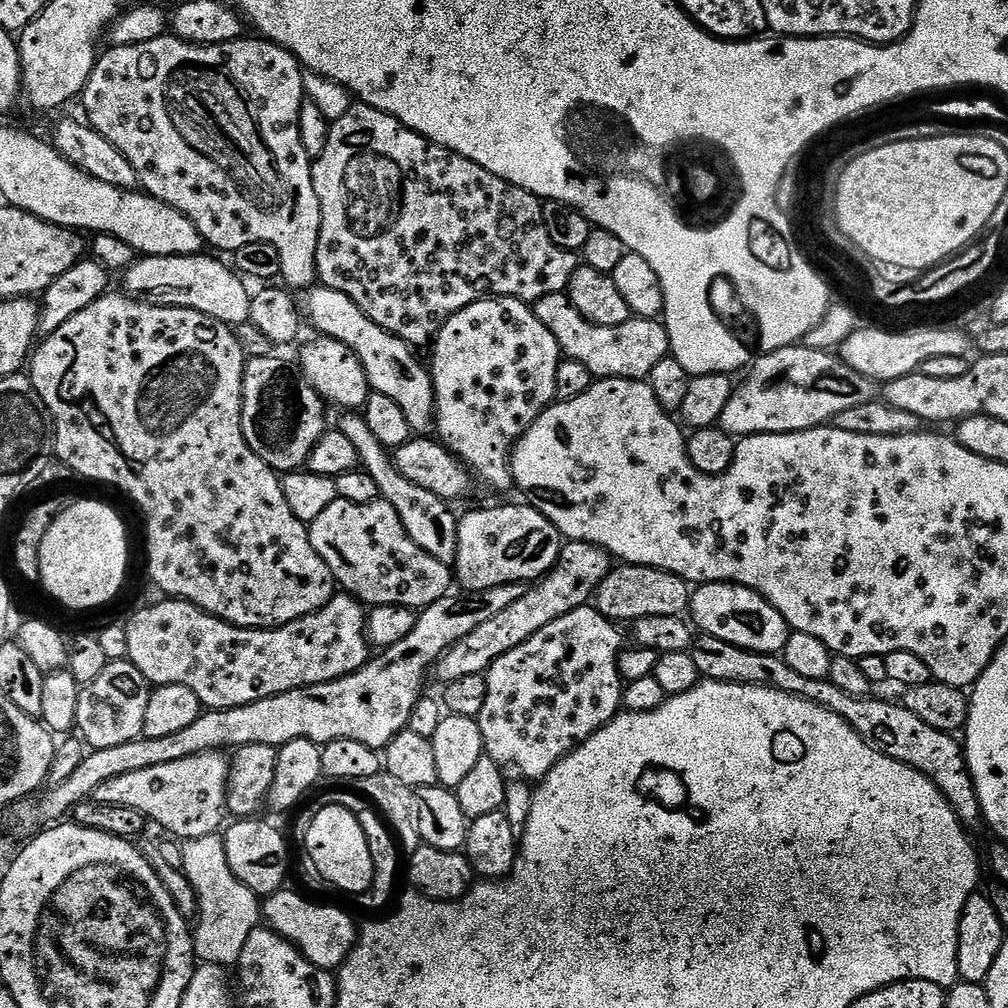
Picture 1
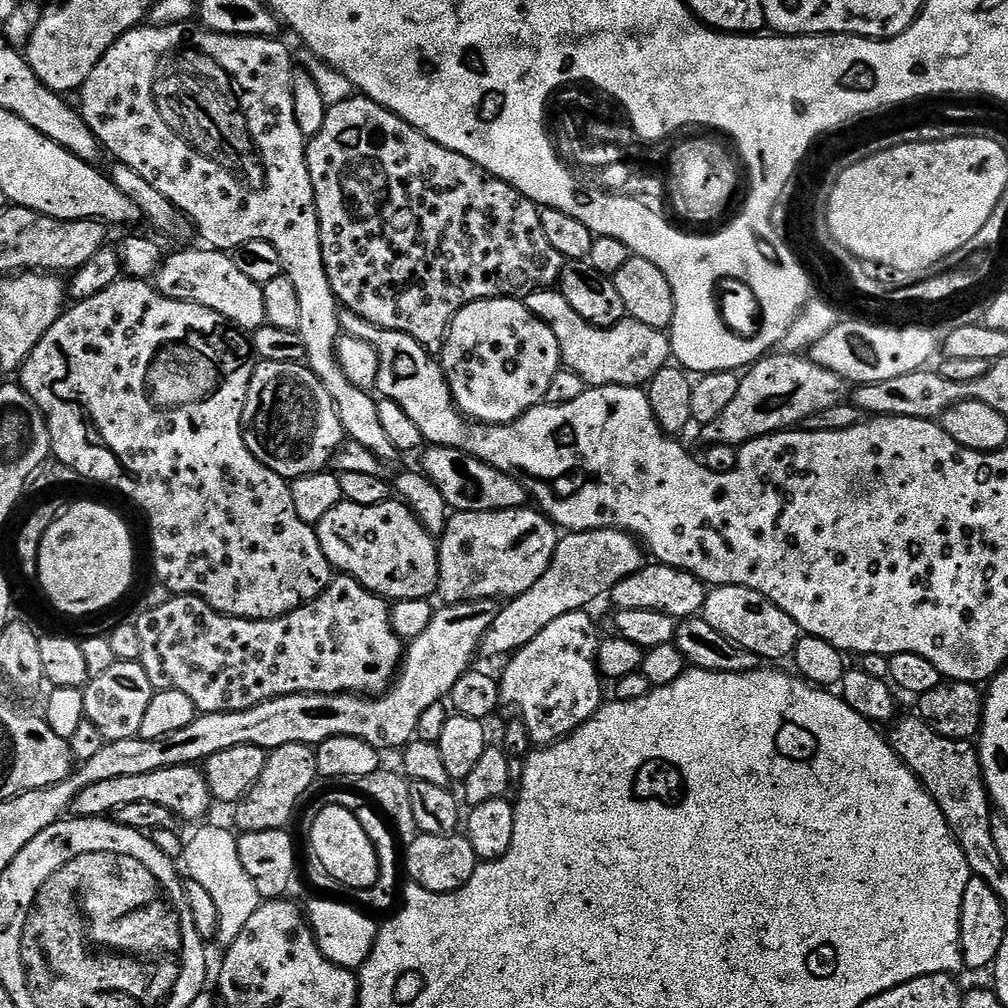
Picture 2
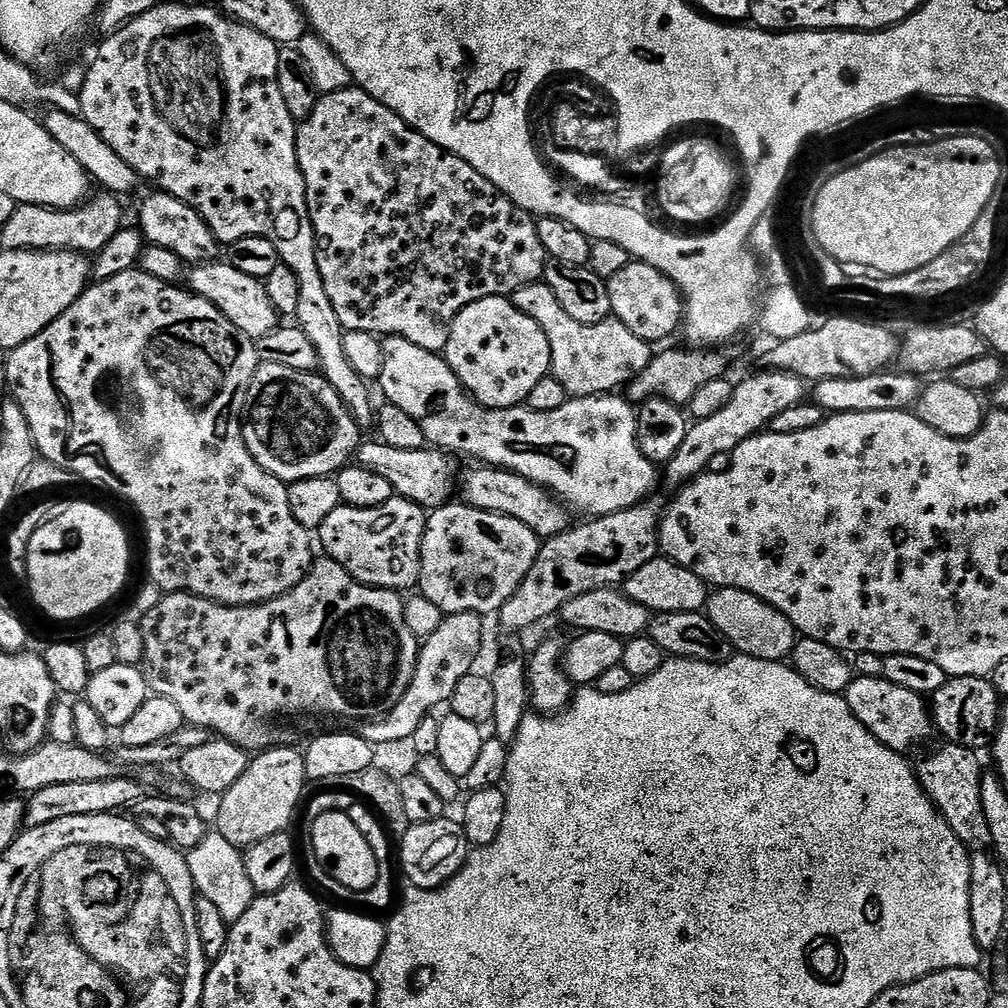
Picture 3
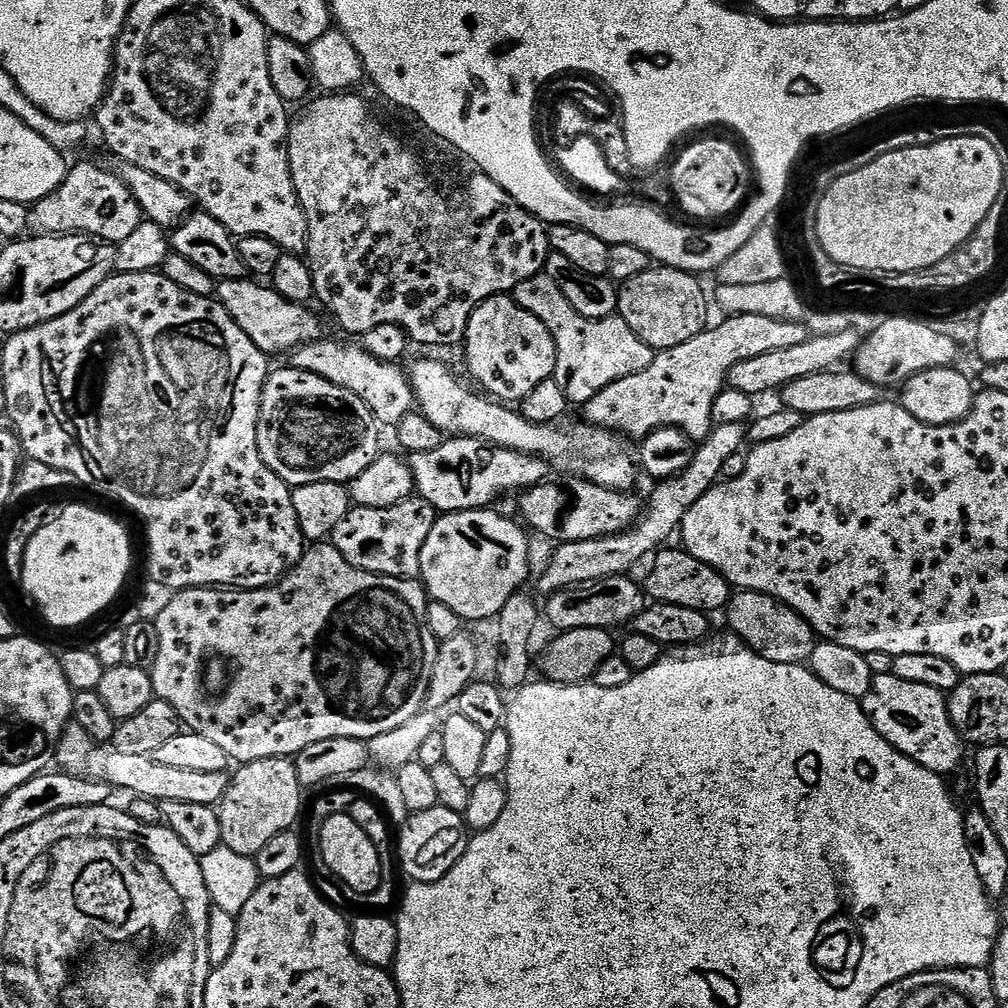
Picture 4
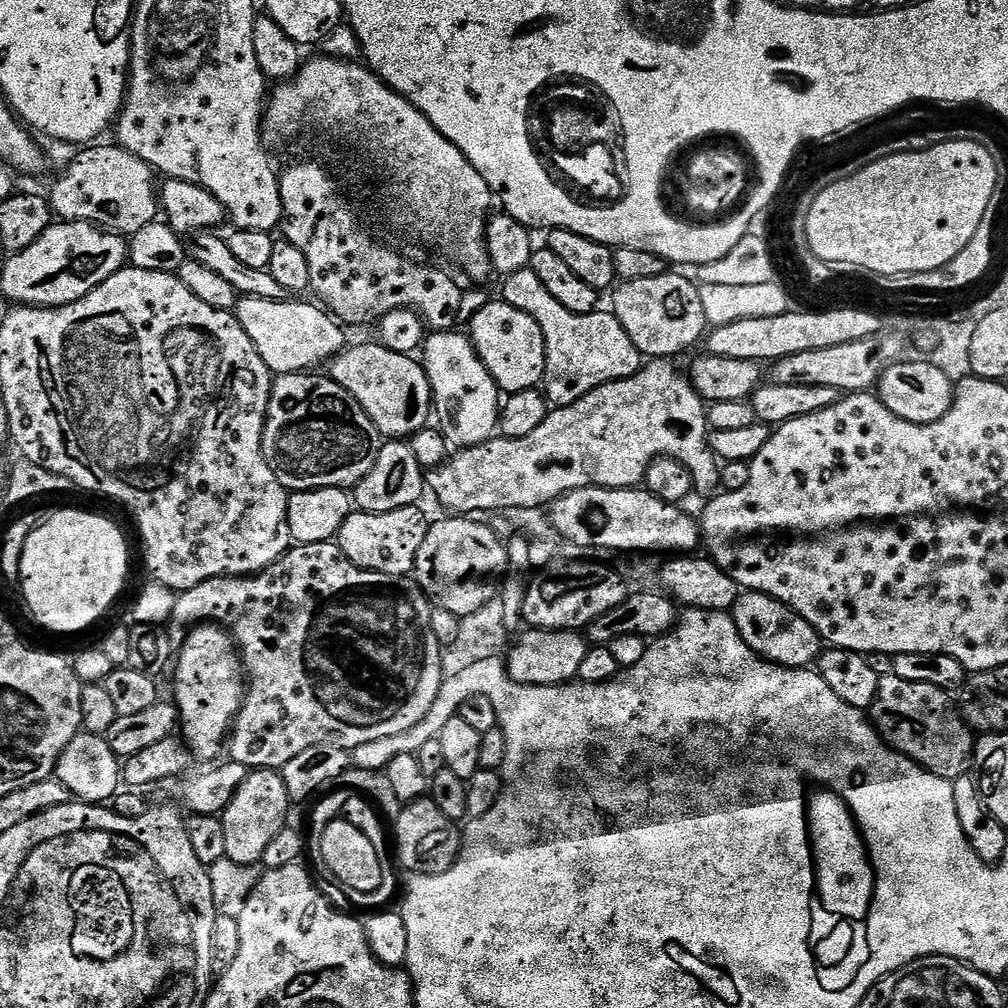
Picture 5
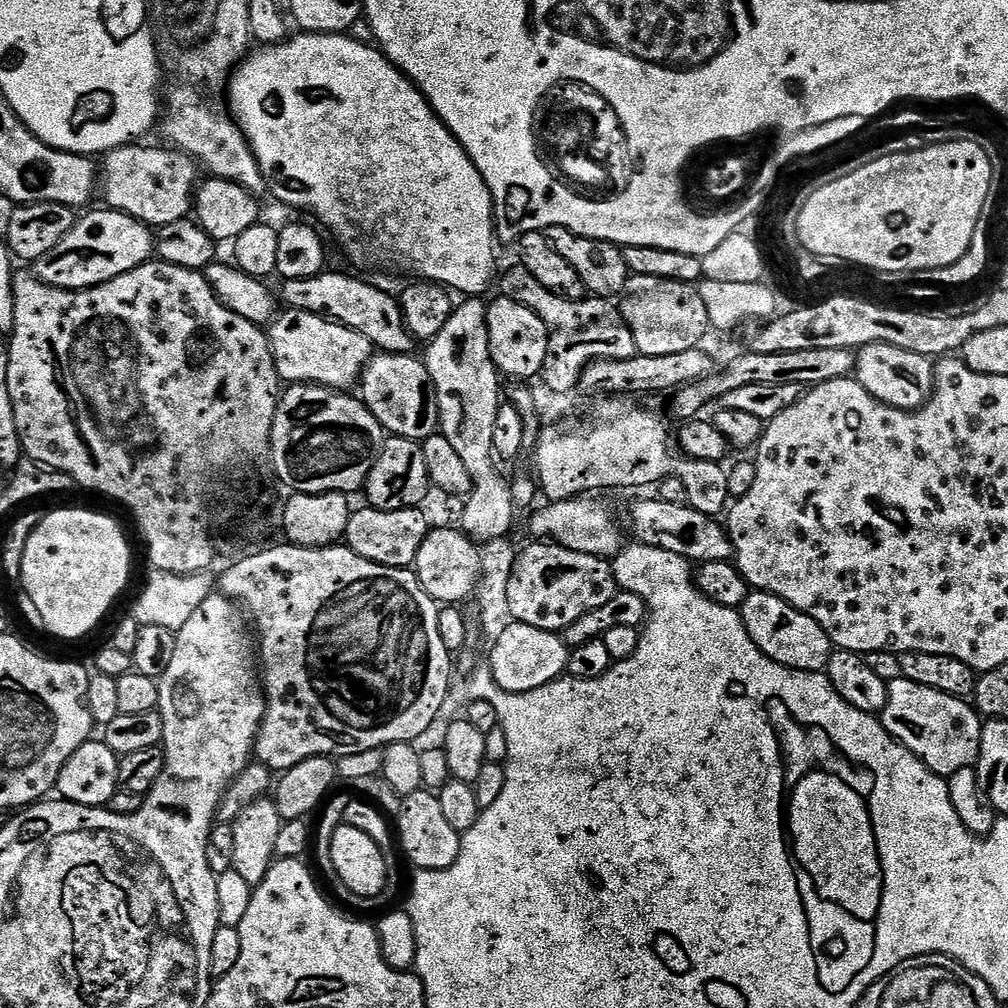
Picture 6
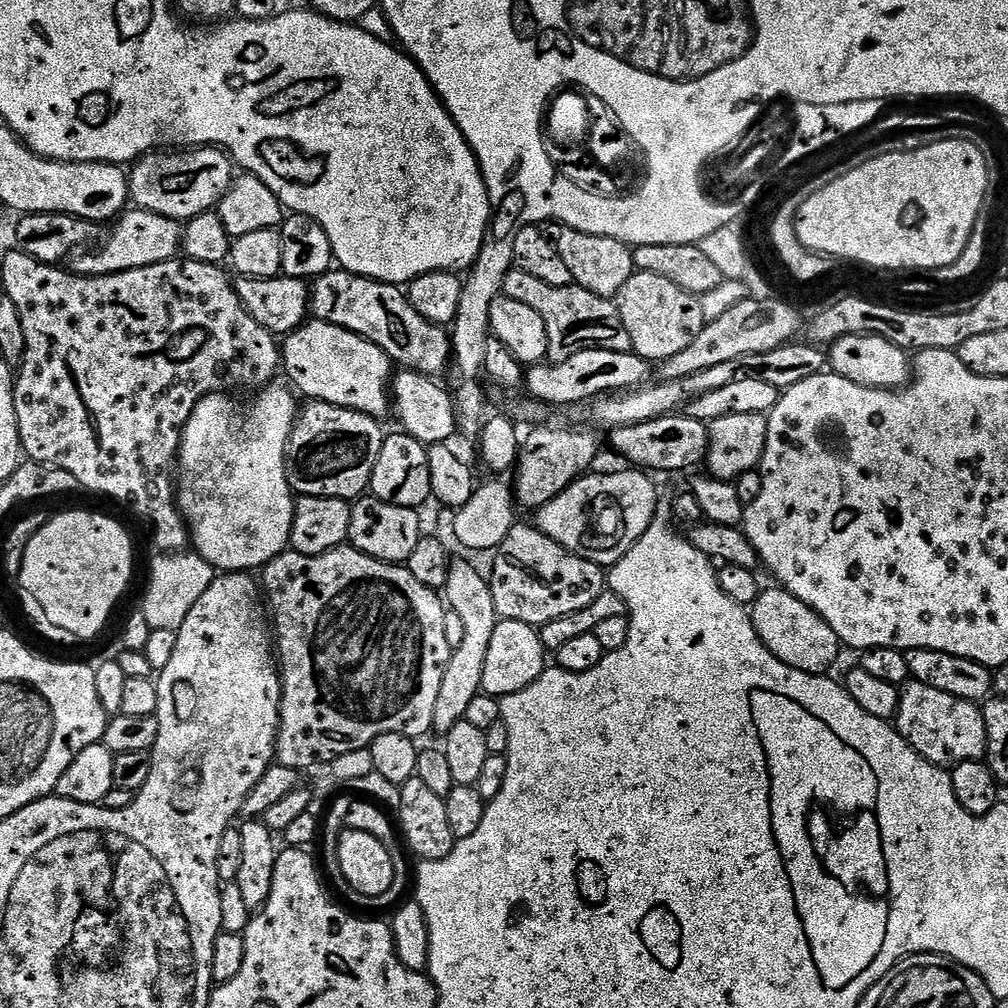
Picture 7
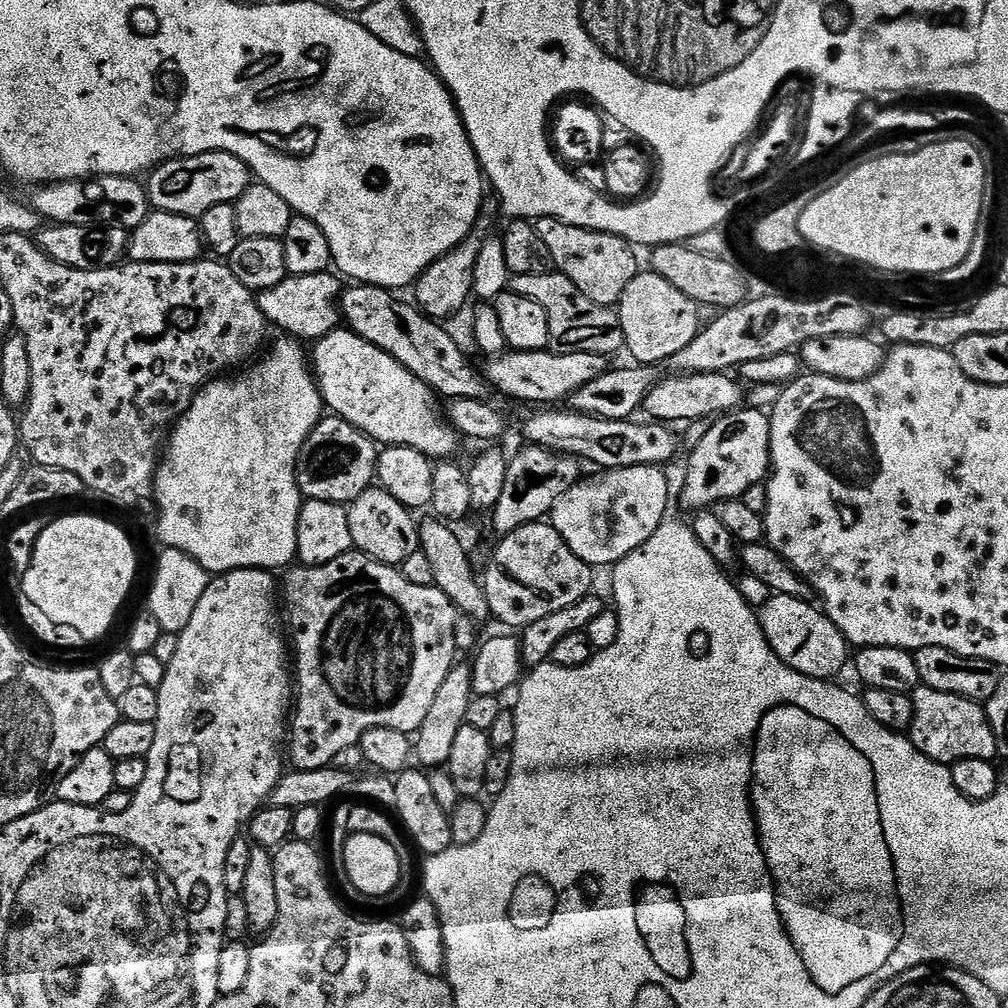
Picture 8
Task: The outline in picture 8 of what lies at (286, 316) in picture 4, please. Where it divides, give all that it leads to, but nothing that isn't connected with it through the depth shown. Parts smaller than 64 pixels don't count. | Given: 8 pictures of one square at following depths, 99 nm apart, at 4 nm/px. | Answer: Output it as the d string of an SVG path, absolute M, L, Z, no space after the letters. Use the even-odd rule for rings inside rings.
M337 326L330 334L315 341L310 352L310 367L316 377L316 385L324 398L325 409L329 413L342 417L350 426L362 430L371 440L380 446L410 446L429 458L448 458L456 448L458 433L443 415L436 413L438 397L402 362L398 362L386 350L366 342L355 332L344 326Z

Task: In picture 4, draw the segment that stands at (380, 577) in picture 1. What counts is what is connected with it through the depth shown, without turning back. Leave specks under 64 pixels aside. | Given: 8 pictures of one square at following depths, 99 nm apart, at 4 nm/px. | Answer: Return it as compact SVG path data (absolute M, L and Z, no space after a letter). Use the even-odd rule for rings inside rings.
M409 498L398 502L398 506L389 508L357 508L353 507L338 522L336 529L332 531L330 540L336 545L336 549L354 566L363 572L372 572L376 576L402 576L416 578L420 575L420 559L422 558L422 546L430 534L430 530L436 525L438 513L430 506L430 502L419 498Z

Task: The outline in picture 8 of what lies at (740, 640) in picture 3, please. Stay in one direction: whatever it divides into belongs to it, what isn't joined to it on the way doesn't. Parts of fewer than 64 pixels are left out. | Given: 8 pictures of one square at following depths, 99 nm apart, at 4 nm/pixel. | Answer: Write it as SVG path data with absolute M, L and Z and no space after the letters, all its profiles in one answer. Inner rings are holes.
M773 594L766 602L766 606L759 608L758 615L762 630L766 634L766 642L774 650L774 654L778 654L778 658L782 658L782 662L786 662L786 666L798 670L798 674L806 674L810 678L819 680L832 680L843 670L847 660L849 663L850 645L847 638L840 633L838 626L834 626L834 622L815 603Z

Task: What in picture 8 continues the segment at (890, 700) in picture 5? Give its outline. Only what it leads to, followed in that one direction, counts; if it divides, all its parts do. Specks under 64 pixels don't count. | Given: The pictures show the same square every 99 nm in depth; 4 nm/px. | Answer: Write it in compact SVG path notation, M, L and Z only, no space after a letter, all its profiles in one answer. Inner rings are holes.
M923 686L916 688L910 695L914 702L910 739L917 750L926 754L926 758L949 766L966 758L997 759L994 730L990 730L983 703Z

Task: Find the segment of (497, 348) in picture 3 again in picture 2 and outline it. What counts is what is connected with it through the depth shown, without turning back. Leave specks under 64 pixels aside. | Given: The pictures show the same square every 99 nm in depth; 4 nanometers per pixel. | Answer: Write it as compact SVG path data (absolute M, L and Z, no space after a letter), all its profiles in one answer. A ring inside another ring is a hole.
M516 298L479 300L464 307L448 325L438 363L444 370L452 401L460 409L460 415L477 424L509 424L536 405L545 403L546 390L562 367L554 330L543 324L528 309L527 303Z

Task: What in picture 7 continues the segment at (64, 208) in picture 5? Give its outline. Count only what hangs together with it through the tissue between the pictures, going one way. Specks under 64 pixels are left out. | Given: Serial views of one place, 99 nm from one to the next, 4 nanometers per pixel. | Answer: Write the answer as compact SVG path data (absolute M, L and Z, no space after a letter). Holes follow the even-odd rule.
M211 146L191 150L160 150L140 157L131 165L128 178L130 200L135 207L187 222L198 214L211 212L230 190L234 179L233 161L227 152Z

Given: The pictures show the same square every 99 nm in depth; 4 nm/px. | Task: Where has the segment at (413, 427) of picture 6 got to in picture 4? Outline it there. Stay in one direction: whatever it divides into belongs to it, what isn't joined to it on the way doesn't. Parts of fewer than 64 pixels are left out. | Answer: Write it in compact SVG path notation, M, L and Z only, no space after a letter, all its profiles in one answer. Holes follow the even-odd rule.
M317 338L311 340L309 344L301 344L298 348L293 348L290 353L291 367L298 370L306 370L310 374L318 374L322 378L326 378L326 382L330 382L339 388L345 388L351 396L356 396L361 402L372 411L373 421L389 426L399 424L402 418L406 418L414 410L414 397L412 394L412 382L408 378L407 371L401 367L399 363L391 360L378 360L371 356L369 352L359 344L339 344L336 340L324 340L325 338Z

